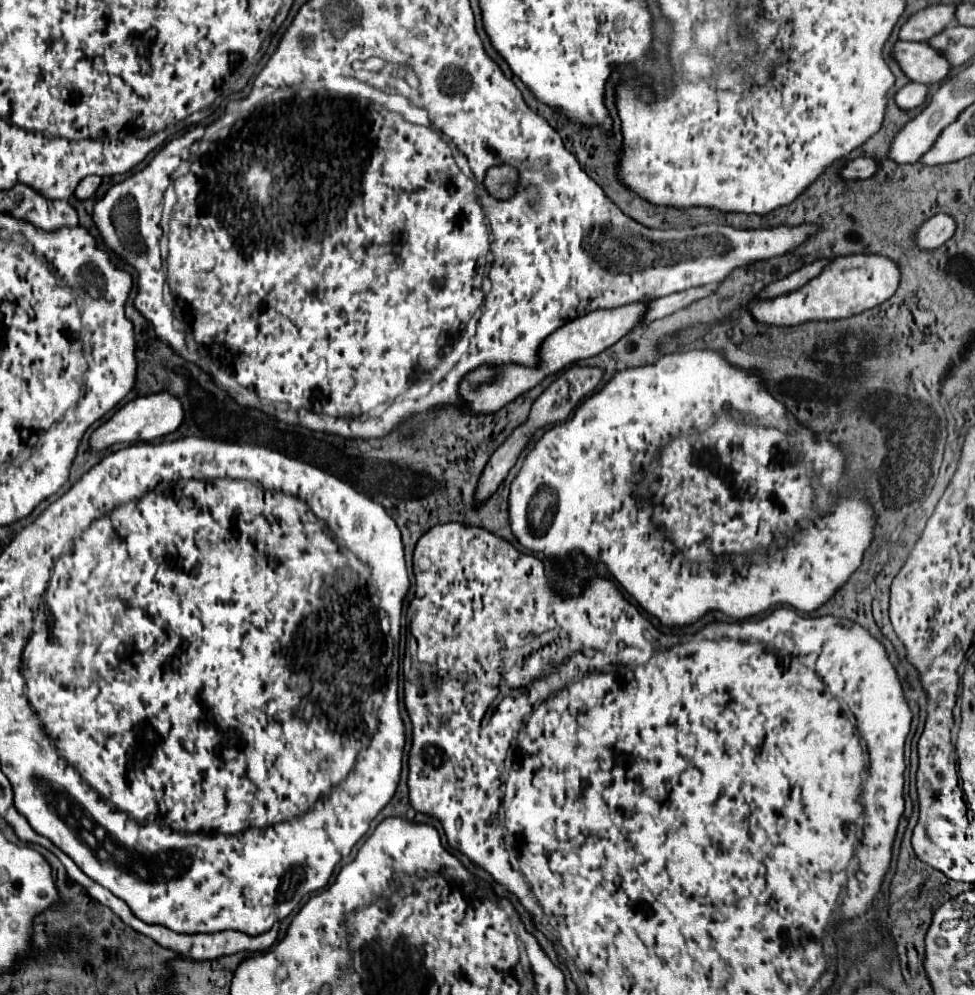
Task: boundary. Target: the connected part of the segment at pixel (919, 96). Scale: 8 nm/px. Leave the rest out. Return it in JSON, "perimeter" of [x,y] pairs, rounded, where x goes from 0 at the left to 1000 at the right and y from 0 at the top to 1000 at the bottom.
{"perimeter":[[[930,83],[918,93],[918,104],[922,106],[922,110],[938,110],[947,106],[949,97],[951,97],[951,85]]]}

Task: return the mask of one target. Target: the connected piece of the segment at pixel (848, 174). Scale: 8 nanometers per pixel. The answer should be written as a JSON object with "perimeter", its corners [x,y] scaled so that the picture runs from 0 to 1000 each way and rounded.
{"perimeter":[[[881,158],[881,160],[871,162],[871,164],[861,172],[861,176],[867,178],[867,180],[889,180],[889,178],[893,178],[897,172],[899,172],[899,166],[897,166],[893,160]]]}

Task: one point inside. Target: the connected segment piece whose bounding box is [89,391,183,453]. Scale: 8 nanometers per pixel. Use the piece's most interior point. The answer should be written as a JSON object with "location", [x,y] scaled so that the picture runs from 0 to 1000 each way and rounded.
{"location":[150,420]}

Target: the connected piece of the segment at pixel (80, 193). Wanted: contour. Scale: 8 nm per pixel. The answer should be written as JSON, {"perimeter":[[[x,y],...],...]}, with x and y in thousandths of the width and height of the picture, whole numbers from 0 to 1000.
{"perimeter":[[[99,176],[87,178],[87,180],[79,186],[79,190],[77,190],[77,198],[79,198],[79,200],[93,200],[93,198],[97,196],[102,184],[104,184],[104,180],[102,180]]]}

